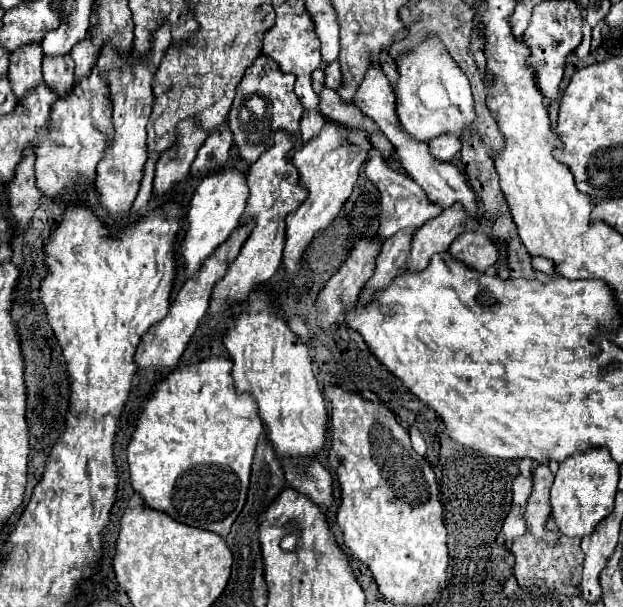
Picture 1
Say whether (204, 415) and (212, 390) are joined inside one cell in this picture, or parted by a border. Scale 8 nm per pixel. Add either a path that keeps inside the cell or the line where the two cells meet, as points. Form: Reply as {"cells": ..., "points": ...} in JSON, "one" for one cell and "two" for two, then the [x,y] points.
{"cells":"one","points":[[197,412]]}

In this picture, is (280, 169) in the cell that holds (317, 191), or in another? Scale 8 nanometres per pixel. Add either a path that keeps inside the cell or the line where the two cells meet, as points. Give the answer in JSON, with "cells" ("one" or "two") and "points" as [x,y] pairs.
{"cells":"two","points":[[283,263],[286,243],[286,216],[290,212],[296,211],[300,204],[308,197],[307,188],[301,183],[294,158]]}

